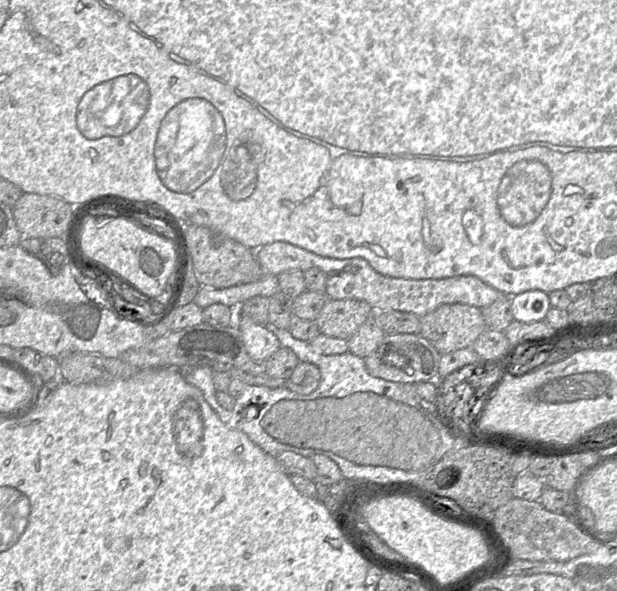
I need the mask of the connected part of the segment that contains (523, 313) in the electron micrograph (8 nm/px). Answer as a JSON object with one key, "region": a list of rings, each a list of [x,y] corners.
{"region":[[[530,290],[509,297],[514,320],[524,323],[545,320],[551,308],[549,294],[542,290]]]}

